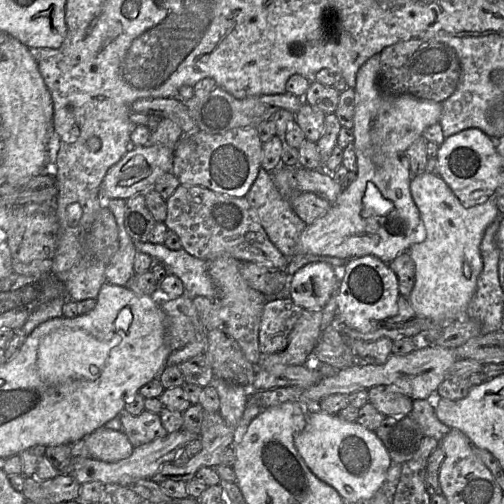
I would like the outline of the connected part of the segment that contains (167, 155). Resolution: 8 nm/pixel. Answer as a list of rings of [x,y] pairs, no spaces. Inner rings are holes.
[[[145,145],[130,147],[127,153],[107,171],[101,186],[103,201],[124,199],[145,193],[153,188],[156,180],[173,168],[174,150],[165,146]]]

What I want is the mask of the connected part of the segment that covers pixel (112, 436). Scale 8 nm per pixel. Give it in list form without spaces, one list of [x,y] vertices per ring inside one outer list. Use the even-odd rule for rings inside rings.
[[[105,427],[86,435],[83,440],[90,457],[104,462],[117,462],[128,458],[134,449],[124,432]]]

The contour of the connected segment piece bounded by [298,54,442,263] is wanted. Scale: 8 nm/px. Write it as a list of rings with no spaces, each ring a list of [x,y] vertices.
[[[380,55],[366,61],[356,75],[354,149],[357,178],[341,191],[326,215],[307,225],[298,254],[327,255],[350,260],[373,255],[385,263],[425,239],[420,212],[411,195],[408,149],[424,130],[440,121],[442,103],[412,95],[384,96],[377,86]]]

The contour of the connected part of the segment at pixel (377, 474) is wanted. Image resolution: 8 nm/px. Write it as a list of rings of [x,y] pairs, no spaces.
[[[323,411],[307,415],[305,428],[295,437],[295,446],[310,471],[333,487],[345,503],[369,502],[386,482],[392,462],[374,431]]]

